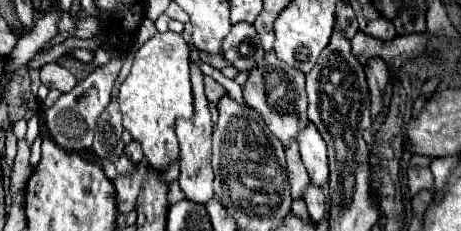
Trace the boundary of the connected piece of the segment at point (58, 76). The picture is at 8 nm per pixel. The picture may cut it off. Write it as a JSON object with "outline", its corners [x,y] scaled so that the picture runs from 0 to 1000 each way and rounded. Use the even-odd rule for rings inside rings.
{"outline":[[[126,264],[87,290],[87,351],[104,385],[126,385],[126,394],[156,394],[165,368],[165,333],[152,316],[152,299],[143,299]]]}

